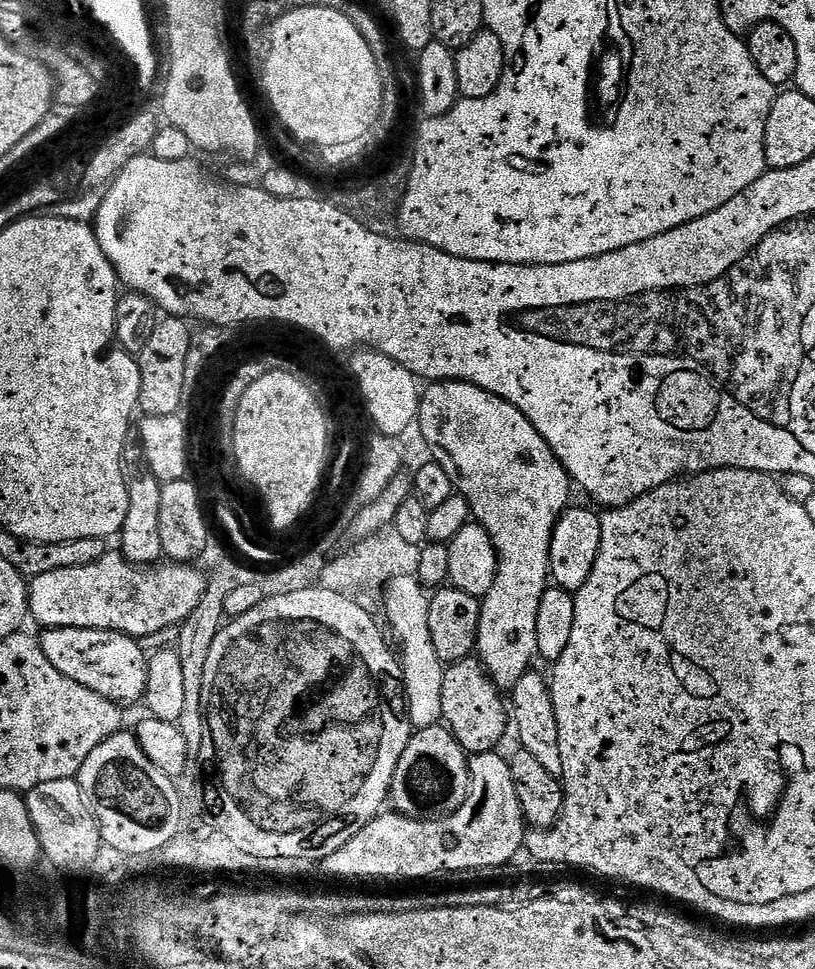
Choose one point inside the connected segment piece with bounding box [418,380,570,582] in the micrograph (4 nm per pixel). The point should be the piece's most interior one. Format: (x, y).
(516, 488)

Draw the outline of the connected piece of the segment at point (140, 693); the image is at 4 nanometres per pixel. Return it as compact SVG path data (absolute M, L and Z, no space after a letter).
M49 628L39 637L46 658L68 680L102 694L110 702L121 706L140 704L144 699L148 662L146 652L140 649L139 639L121 632L90 630L89 628Z

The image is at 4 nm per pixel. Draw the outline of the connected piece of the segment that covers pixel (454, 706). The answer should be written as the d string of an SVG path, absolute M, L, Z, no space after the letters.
M479 659L459 660L444 673L442 682L442 720L452 737L458 741L465 752L490 752L510 728L510 708L502 697L501 689L496 687Z

